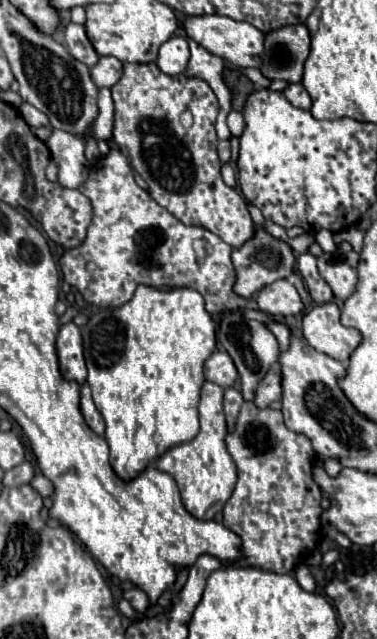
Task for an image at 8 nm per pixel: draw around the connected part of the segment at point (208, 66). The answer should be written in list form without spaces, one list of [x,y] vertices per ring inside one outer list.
[[[189,39],[189,49],[191,49],[191,59],[189,59],[189,65],[185,69],[185,75],[203,79],[213,89],[215,97],[219,99],[219,117],[217,117],[215,129],[217,129],[219,139],[229,139],[231,133],[227,127],[227,115],[231,111],[231,93],[229,93],[229,89],[221,77],[223,59],[209,53],[207,49],[203,49],[193,39]]]

